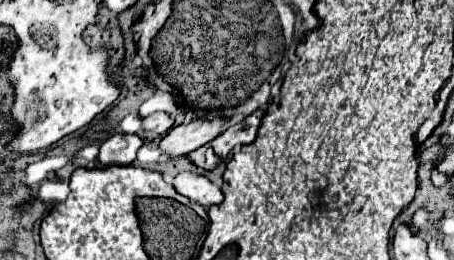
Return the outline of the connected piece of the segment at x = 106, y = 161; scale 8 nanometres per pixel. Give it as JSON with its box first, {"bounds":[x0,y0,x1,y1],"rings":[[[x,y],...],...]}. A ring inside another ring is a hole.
{"bounds":[99,134,143,166],"rings":[[[113,134],[103,142],[99,150],[99,162],[103,166],[131,164],[137,158],[141,144],[143,140],[137,134]]]}

